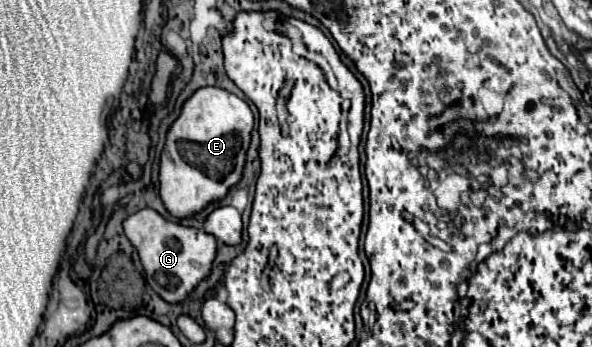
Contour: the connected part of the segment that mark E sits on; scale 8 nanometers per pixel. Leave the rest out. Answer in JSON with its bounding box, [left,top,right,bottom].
[159,88,255,220]

